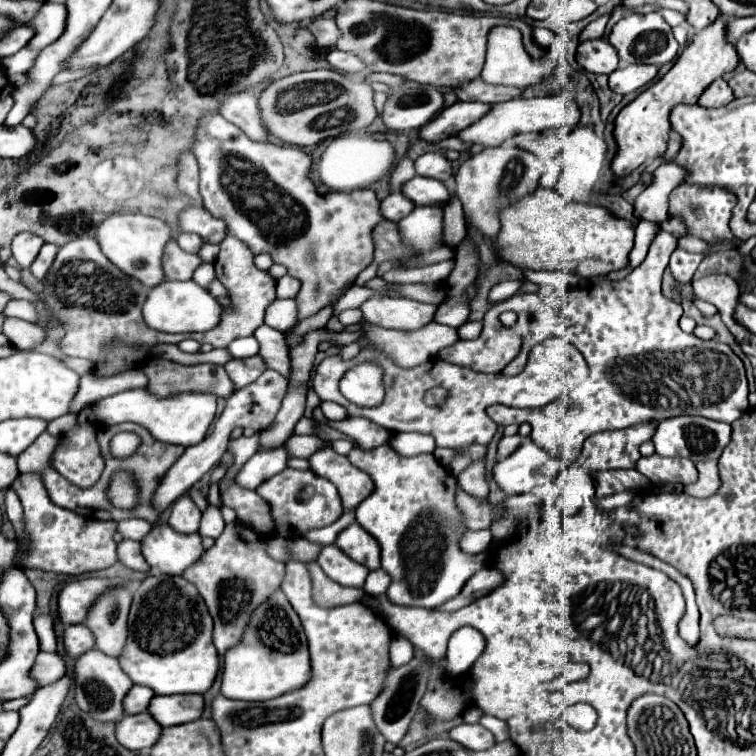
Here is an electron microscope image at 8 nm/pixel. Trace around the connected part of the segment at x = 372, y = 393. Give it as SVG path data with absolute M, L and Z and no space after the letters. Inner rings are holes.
M360 363L340 381L342 395L362 407L374 407L384 399L382 369L374 363Z

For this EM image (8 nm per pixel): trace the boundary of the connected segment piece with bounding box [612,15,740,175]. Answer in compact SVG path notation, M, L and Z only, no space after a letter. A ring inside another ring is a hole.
M720 15L718 21L698 31L680 53L674 67L618 113L614 129L618 141L618 155L612 161L612 171L616 175L628 175L636 167L651 164L658 157L662 157L667 150L670 135L670 109L676 103L696 103L702 91L714 79L734 71L740 65L736 53L738 51L734 49L734 43L730 43L726 37L726 17Z

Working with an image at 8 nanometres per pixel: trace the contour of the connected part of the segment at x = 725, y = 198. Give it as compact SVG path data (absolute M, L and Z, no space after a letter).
M678 185L672 193L670 193L670 215L674 217L682 217L690 229L690 235L700 237L706 243L712 243L716 239L728 239L734 245L740 245L742 241L738 241L736 237L732 237L730 229L728 229L728 219L730 219L730 211L736 203L736 197L732 193L726 193L720 187L710 187L710 189L700 189L694 185Z

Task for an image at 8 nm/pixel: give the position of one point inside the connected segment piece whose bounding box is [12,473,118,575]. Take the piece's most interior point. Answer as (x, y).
(57, 540)

